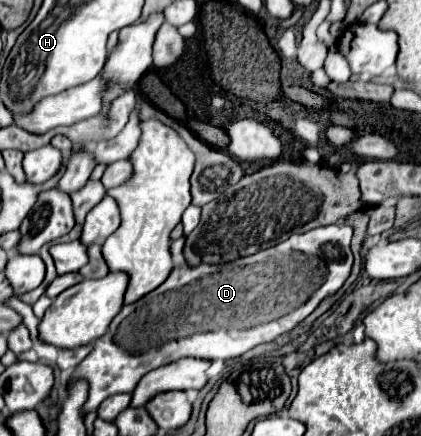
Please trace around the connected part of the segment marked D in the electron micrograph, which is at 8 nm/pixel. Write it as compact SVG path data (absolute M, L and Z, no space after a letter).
M329 224L313 228L305 234L289 236L285 242L269 250L261 250L253 256L223 266L177 266L157 290L153 290L135 304L123 306L123 310L111 320L109 330L99 340L95 340L93 352L79 366L73 368L69 382L85 380L89 384L89 396L81 412L89 414L97 410L99 404L111 394L133 392L143 374L159 366L171 364L179 358L193 356L205 360L229 360L293 330L325 298L337 294L349 278L353 268L351 236L353 228L349 224Z

